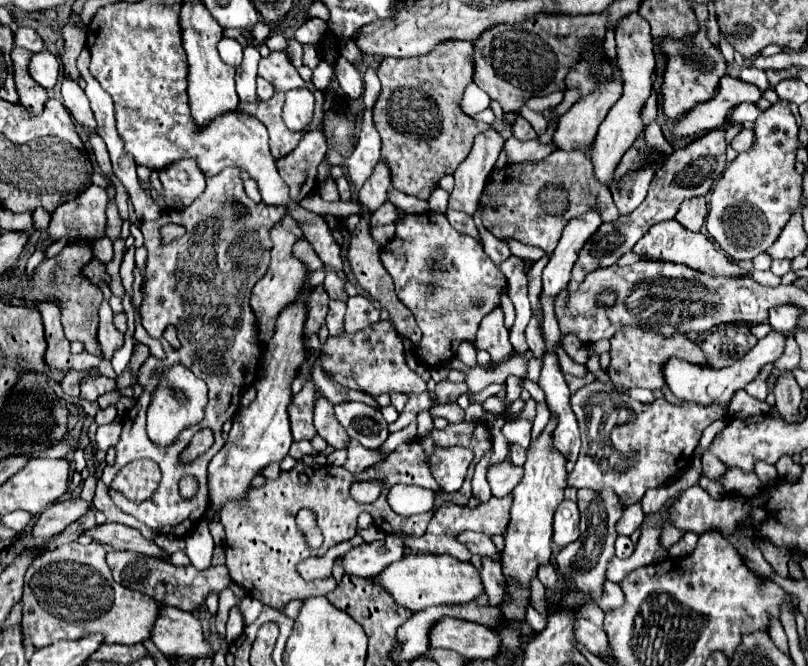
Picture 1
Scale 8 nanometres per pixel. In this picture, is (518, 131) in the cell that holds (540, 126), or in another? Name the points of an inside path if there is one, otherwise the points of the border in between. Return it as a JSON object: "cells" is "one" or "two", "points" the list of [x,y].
{"cells":"two","points":[[518,115],[523,116],[525,120],[528,120],[533,125],[533,128],[535,129],[535,132],[538,134],[538,136]]}

